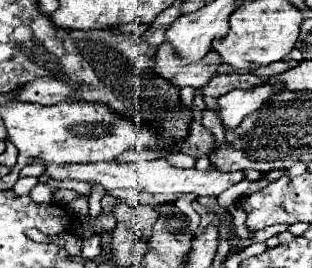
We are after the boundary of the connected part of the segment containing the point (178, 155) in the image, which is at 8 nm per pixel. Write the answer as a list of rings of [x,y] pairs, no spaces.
[[[172,152],[166,156],[166,160],[172,164],[172,166],[178,166],[178,168],[194,168],[196,160],[188,154],[182,154],[182,152]]]

